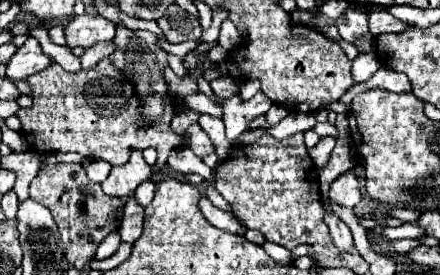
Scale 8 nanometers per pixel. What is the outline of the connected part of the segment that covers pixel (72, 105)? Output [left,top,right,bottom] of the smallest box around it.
[16,59,182,165]

